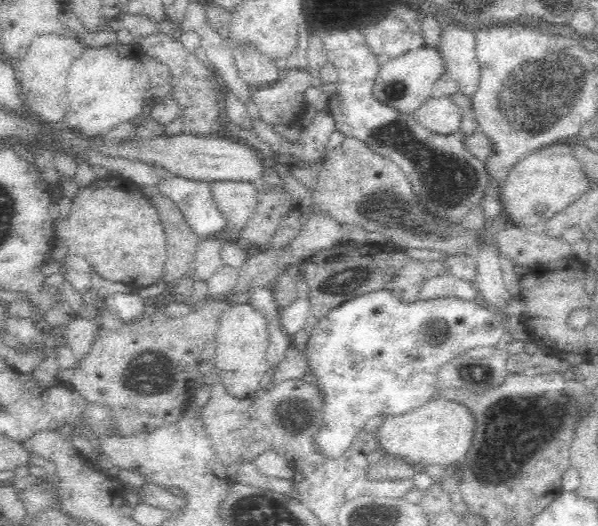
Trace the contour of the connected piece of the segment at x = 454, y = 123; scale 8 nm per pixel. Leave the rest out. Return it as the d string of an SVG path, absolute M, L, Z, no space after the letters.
M449 93L427 98L412 116L422 129L437 135L447 136L460 131L462 113L449 99Z

